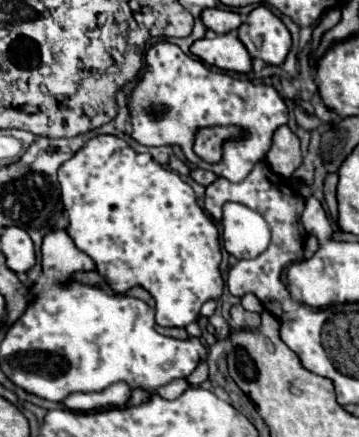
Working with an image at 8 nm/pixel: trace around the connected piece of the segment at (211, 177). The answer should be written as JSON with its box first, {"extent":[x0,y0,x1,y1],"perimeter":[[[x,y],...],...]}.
{"extent":[190,168,216,186],"perimeter":[[[194,168],[190,176],[192,176],[192,178],[194,178],[198,184],[202,184],[202,186],[208,186],[210,182],[214,182],[214,180],[216,180],[216,174],[214,174],[214,172],[200,170],[200,168]]]}

